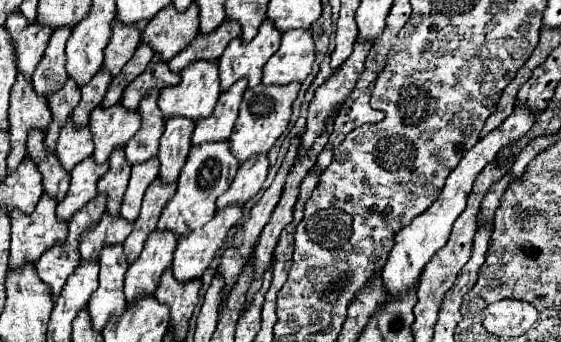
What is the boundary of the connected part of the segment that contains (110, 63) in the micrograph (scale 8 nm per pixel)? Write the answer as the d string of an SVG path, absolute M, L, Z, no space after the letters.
M112 22L112 38L104 50L104 62L102 68L108 70L114 76L120 74L124 64L132 58L140 44L140 26L120 26L120 22Z

